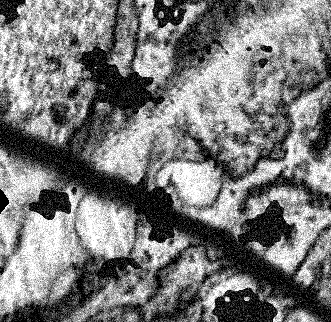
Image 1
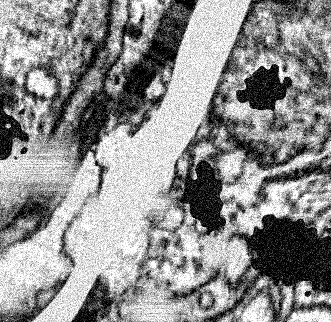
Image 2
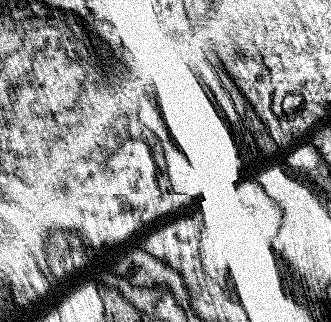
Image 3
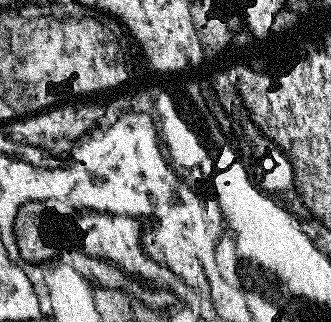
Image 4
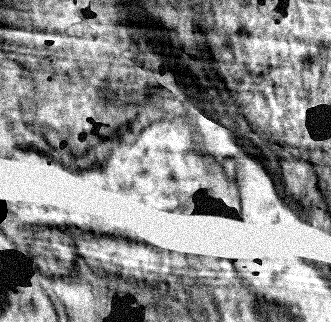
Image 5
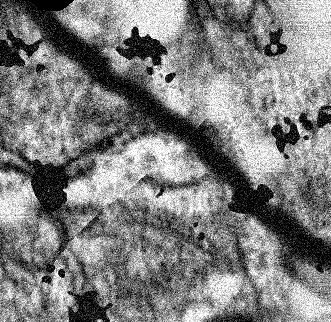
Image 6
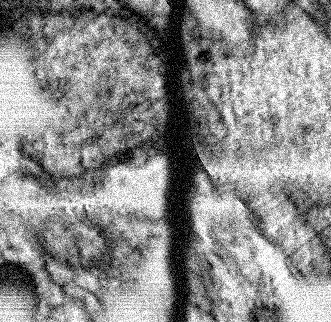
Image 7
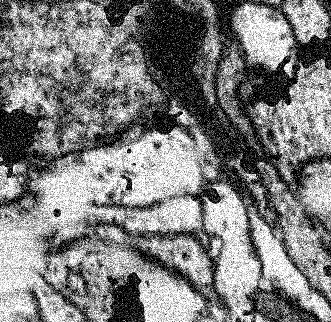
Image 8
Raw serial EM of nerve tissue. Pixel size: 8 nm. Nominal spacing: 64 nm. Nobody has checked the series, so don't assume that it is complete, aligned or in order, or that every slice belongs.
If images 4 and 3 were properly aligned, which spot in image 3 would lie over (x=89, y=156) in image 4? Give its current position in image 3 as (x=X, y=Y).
(x=88, y=181)

